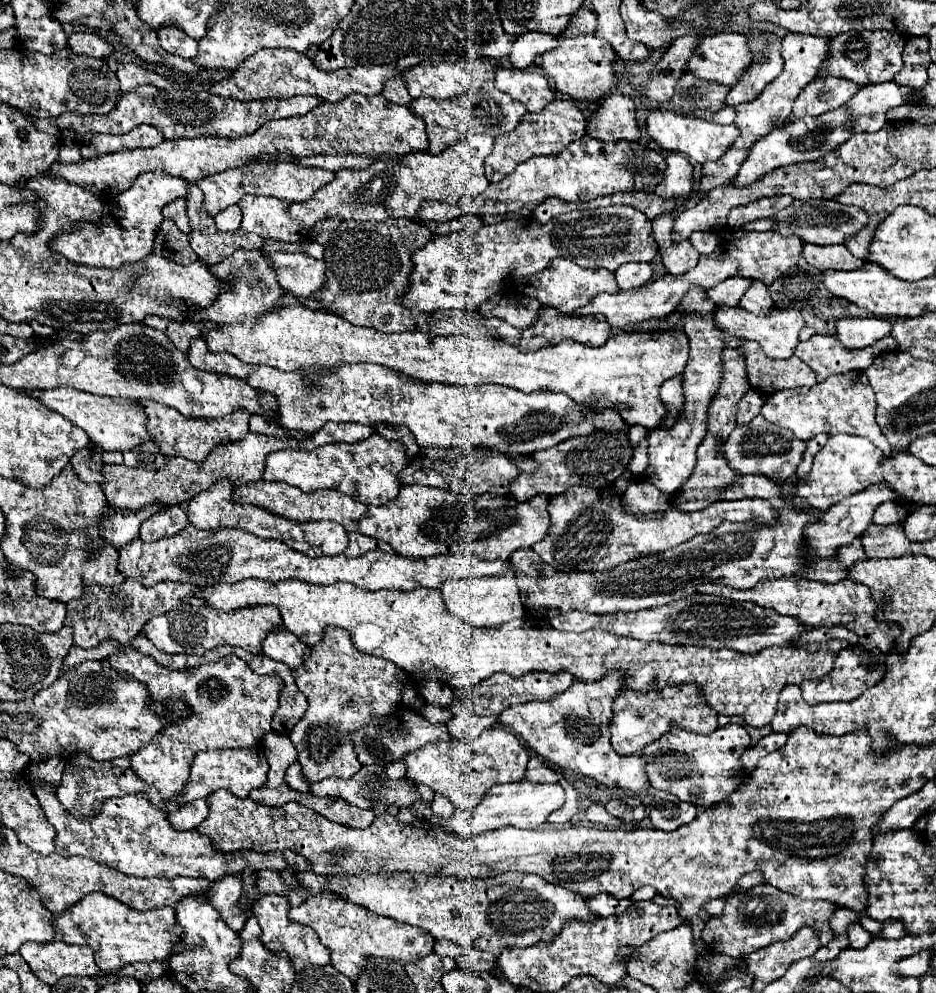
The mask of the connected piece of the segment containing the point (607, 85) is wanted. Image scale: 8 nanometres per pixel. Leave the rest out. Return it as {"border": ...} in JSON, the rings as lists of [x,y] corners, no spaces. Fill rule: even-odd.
{"border":[[[581,7],[575,17],[571,17],[567,29],[559,35],[561,45],[549,53],[543,53],[537,57],[535,65],[541,69],[541,73],[551,79],[555,91],[569,95],[571,99],[577,101],[589,101],[589,103],[599,103],[605,99],[617,83],[617,75],[613,71],[613,61],[615,53],[613,47],[607,41],[601,41],[595,37],[597,29],[597,15],[591,9]]]}

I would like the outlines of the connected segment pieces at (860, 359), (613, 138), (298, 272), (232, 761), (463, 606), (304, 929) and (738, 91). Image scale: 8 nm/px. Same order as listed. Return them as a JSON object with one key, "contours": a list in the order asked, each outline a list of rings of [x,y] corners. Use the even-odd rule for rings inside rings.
{"contours":[[[[805,327],[799,334],[800,341],[797,347],[795,347],[795,355],[805,361],[817,375],[817,383],[825,381],[829,375],[833,373],[849,373],[849,371],[865,371],[873,359],[879,355],[879,353],[889,353],[889,351],[895,351],[899,349],[897,341],[893,337],[885,337],[877,343],[873,343],[869,349],[847,349],[845,345],[841,345],[841,341],[837,341],[835,337],[823,337],[823,335],[814,335],[815,331],[810,327]],[[811,338],[811,339],[810,339]],[[809,340],[809,341],[807,341]]],[[[613,93],[597,107],[595,115],[587,125],[587,135],[617,143],[617,141],[637,141],[641,131],[635,119],[635,103],[629,95]]],[[[269,253],[269,263],[277,275],[279,285],[295,297],[313,297],[325,283],[325,263],[305,253]]],[[[251,747],[251,749],[221,749],[221,751],[199,751],[193,759],[191,765],[191,775],[189,781],[185,783],[183,791],[179,797],[173,797],[169,801],[165,801],[165,807],[169,813],[175,813],[181,805],[191,803],[195,799],[203,799],[207,795],[211,795],[217,789],[229,789],[235,797],[245,799],[249,795],[249,791],[259,789],[261,785],[265,785],[265,777],[269,771],[269,763],[265,759],[265,755],[261,755],[259,749]]],[[[505,573],[501,577],[483,577],[483,579],[453,579],[445,581],[441,587],[445,607],[457,615],[459,619],[475,625],[475,627],[493,627],[507,623],[511,619],[521,619],[525,615],[525,607],[519,597],[519,589],[513,573]]],[[[277,895],[261,897],[253,905],[253,917],[257,919],[257,923],[261,927],[263,945],[269,951],[285,951],[289,955],[289,961],[293,963],[295,973],[301,973],[305,967],[327,965],[329,963],[329,951],[317,941],[317,935],[313,933],[313,929],[309,929],[307,925],[297,925],[297,923],[289,921],[287,911],[289,911],[289,903],[285,903],[285,897],[277,897]]],[[[753,33],[749,35],[749,49],[753,49],[753,65],[747,69],[745,77],[731,87],[727,105],[737,107],[741,103],[753,101],[761,95],[767,83],[771,83],[783,69],[781,39],[775,33]]]]}

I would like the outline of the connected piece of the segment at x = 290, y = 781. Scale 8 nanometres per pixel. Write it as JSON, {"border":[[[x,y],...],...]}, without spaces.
{"border":[[[293,763],[287,767],[285,771],[285,783],[295,789],[295,791],[301,791],[301,793],[309,793],[309,781],[305,781],[303,773],[301,773],[301,765],[299,763]]]}

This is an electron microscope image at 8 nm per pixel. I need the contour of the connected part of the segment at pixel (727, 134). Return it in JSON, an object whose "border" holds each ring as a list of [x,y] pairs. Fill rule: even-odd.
{"border":[[[649,111],[649,115],[647,115],[647,133],[665,151],[675,151],[675,153],[689,155],[693,159],[693,163],[719,161],[721,155],[739,137],[737,125],[717,125],[717,123],[705,121],[705,119],[685,117],[685,115],[677,115],[677,113],[661,113],[661,111]]]}

